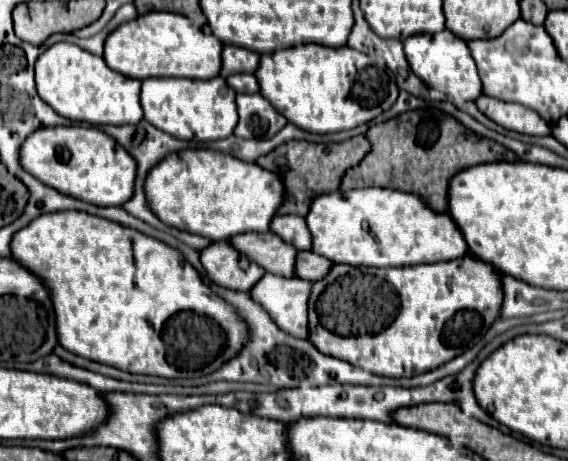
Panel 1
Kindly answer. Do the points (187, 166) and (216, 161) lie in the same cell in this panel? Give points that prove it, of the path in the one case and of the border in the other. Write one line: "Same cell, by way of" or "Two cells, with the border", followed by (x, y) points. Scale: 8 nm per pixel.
Same cell, by way of (197, 170)

